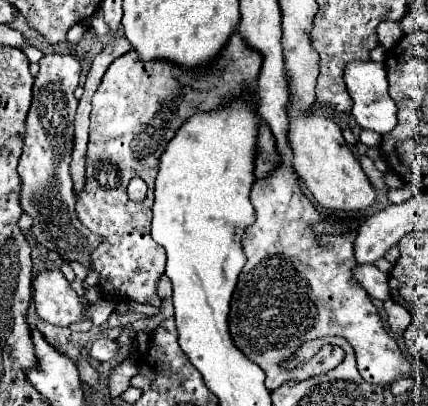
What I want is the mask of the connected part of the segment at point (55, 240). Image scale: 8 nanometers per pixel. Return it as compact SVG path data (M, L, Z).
M44 55L40 59L40 71L34 77L34 87L32 87L32 105L28 111L28 121L26 121L26 131L24 131L24 151L18 163L18 175L22 181L20 189L20 207L24 213L28 213L34 223L32 223L32 233L36 235L38 243L46 247L48 251L58 251L58 255L64 261L80 261L88 269L86 283L96 285L98 283L98 273L92 273L90 269L90 251L102 243L102 237L96 233L90 233L74 213L74 189L72 189L72 177L70 177L70 159L72 159L72 147L74 147L74 115L76 115L76 97L74 89L78 87L78 77L80 77L80 63L72 55Z

